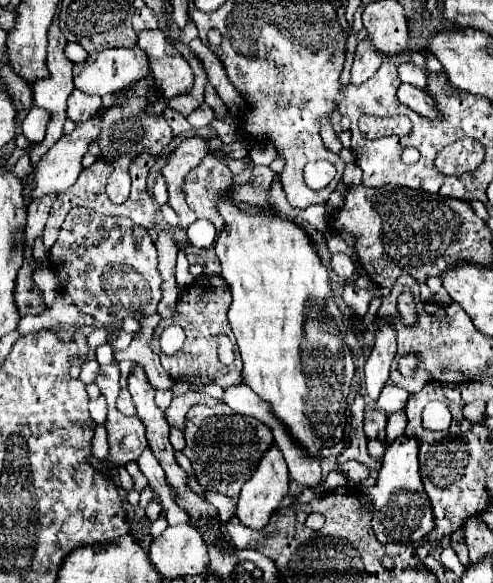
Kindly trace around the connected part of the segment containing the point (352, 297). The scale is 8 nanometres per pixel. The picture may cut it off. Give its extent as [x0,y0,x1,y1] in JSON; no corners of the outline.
[344,284,382,316]

